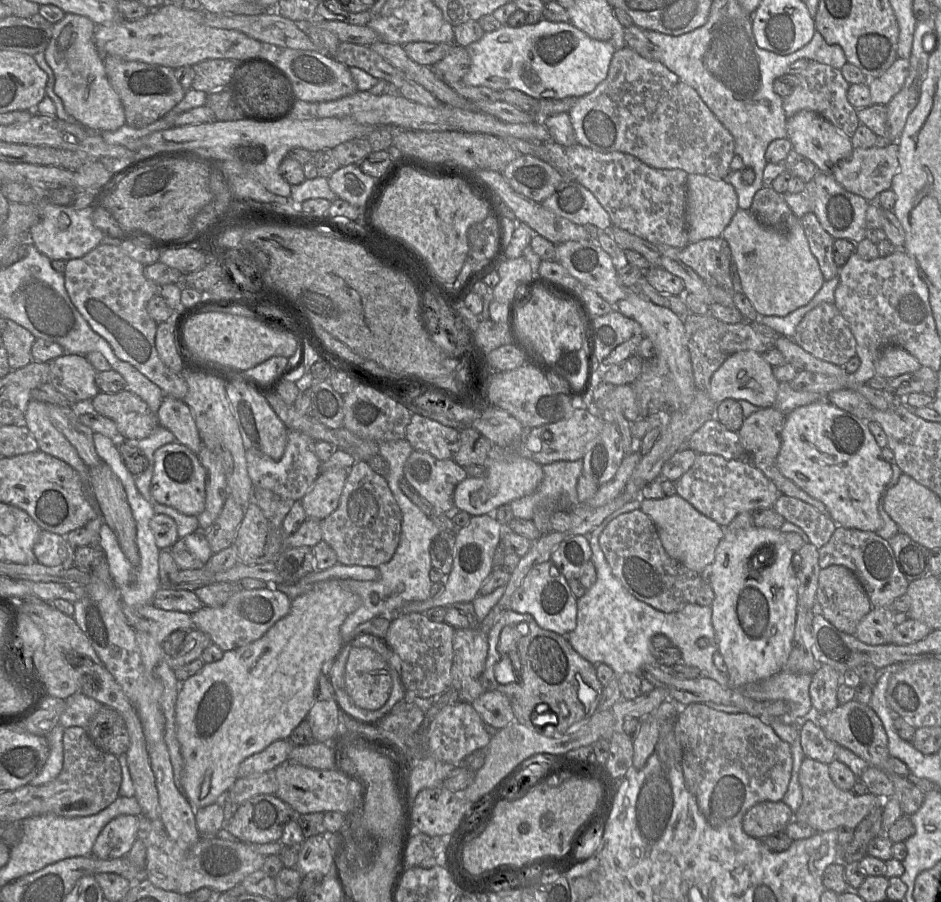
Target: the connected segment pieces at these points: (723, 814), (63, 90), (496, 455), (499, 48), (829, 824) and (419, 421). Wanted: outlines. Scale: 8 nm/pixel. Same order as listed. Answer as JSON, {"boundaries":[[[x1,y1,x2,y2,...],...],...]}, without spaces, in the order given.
{"boundaries":[[[690,703,682,706,675,717,675,734,683,749,683,759,681,762,685,783,689,791,696,797,700,812,704,815,708,823,716,828,735,826,742,824,745,813,755,804,762,801,781,801,787,791,792,772,792,752,791,745,783,741,773,730,773,728,756,716,751,716,745,712,727,713,708,707,705,703]],[[65,13,62,20,52,24,52,36,44,56,54,72,54,92,62,100,66,112,84,127,115,131,125,124,125,113,119,95,107,78,103,55,96,47,96,27,85,16]],[[512,446,495,449,486,463,486,475,481,478,467,477,454,490,453,501,460,511,471,516,493,515,500,506,535,492,543,479,542,465,520,456]],[[542,19,534,25,510,27,507,24,493,32,485,32,477,42,466,47,471,60,468,73,462,81,468,86,484,86,496,91,519,90,537,100,561,100,566,97,580,98,591,93,603,82,616,51,612,44,590,38,570,22,551,22]],[[805,757,799,770,799,783,802,791,802,803,794,813,794,819,805,822,818,832,826,832,846,826,854,829,884,799,866,793,855,795,851,791,839,789,829,775,829,766,820,761]],[[414,413,406,427,406,439,414,450,427,452,439,460,452,459,459,430]]]}

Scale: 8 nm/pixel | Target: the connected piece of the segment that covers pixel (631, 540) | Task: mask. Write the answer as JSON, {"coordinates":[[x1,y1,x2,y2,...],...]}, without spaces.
{"coordinates":[[641,509,611,520,599,535,599,546,612,574,638,600,664,613,696,603,702,575,667,554,654,522]]}

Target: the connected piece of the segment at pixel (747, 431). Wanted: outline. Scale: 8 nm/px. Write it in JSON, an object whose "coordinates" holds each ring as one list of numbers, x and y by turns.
{"coordinates":[[774,407,760,408,749,417,744,418,743,424,737,433,743,447,746,450,746,460,752,462,756,468,763,472,763,474,775,484,782,494,798,498,812,505,822,514,829,516,828,510,822,502,812,498,800,489,793,481,782,475,777,467,776,460,781,447,781,432,785,419,786,415]]}

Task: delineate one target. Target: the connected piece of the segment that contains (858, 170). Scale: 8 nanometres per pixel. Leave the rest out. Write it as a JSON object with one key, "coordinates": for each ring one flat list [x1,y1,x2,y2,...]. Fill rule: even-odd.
{"coordinates":[[897,142,886,146,853,149,851,156,834,166,830,174,848,192,864,198,869,203,874,202,878,194,891,188,892,178,899,169,898,149]]}

